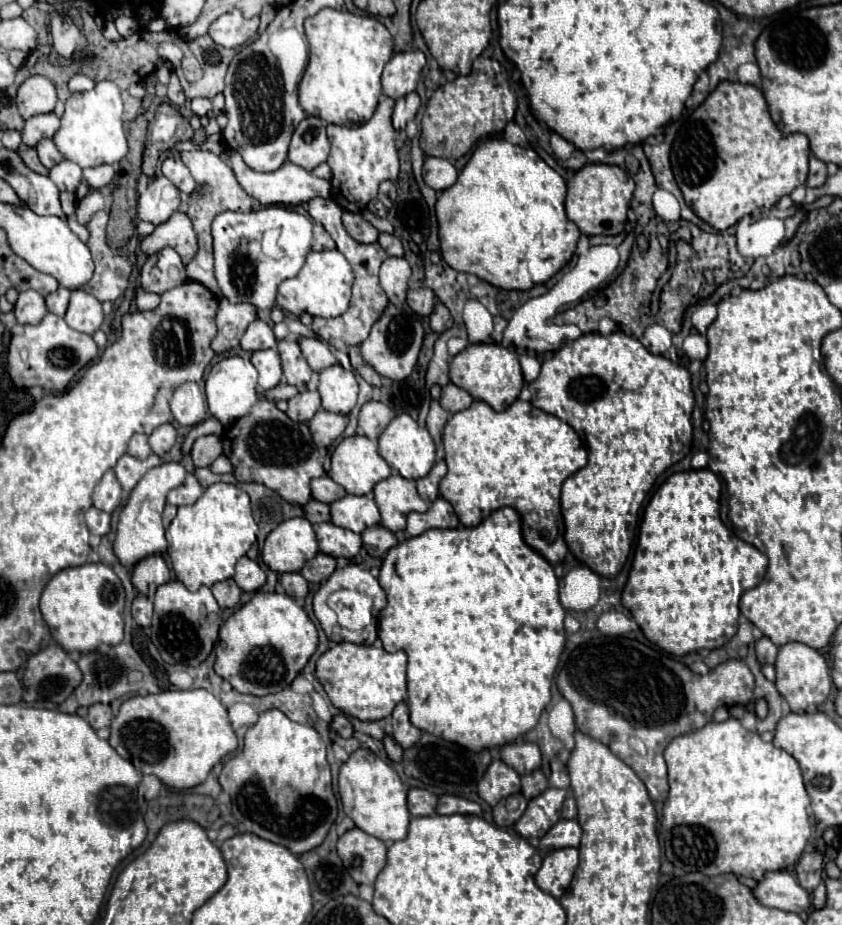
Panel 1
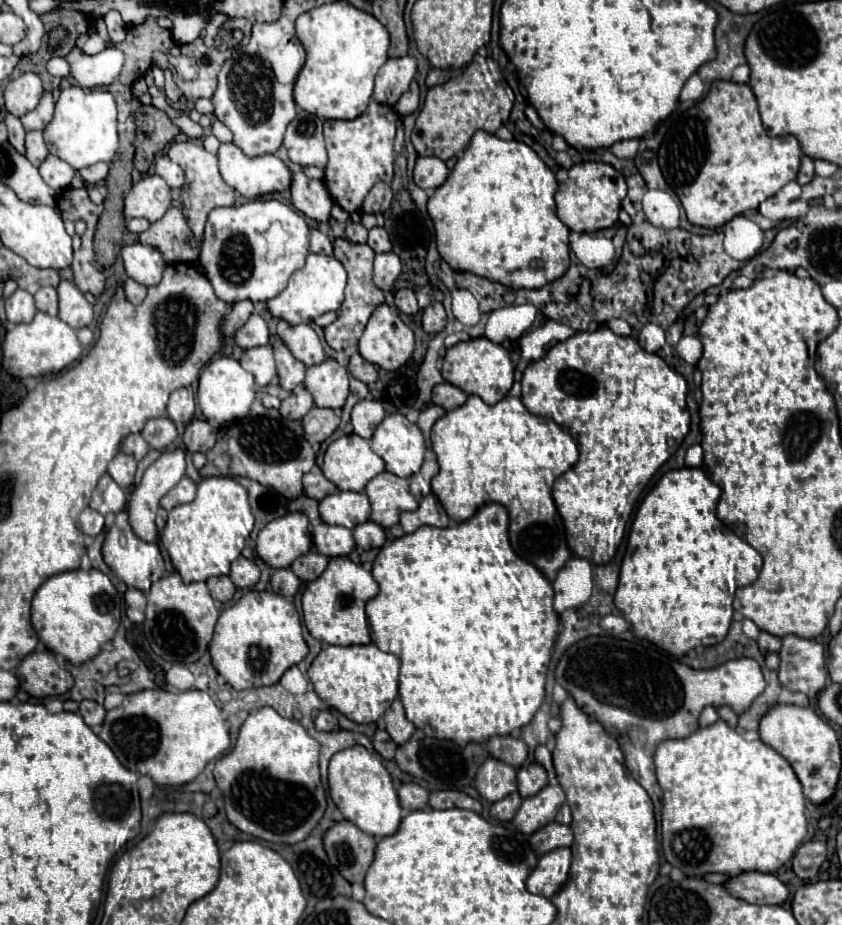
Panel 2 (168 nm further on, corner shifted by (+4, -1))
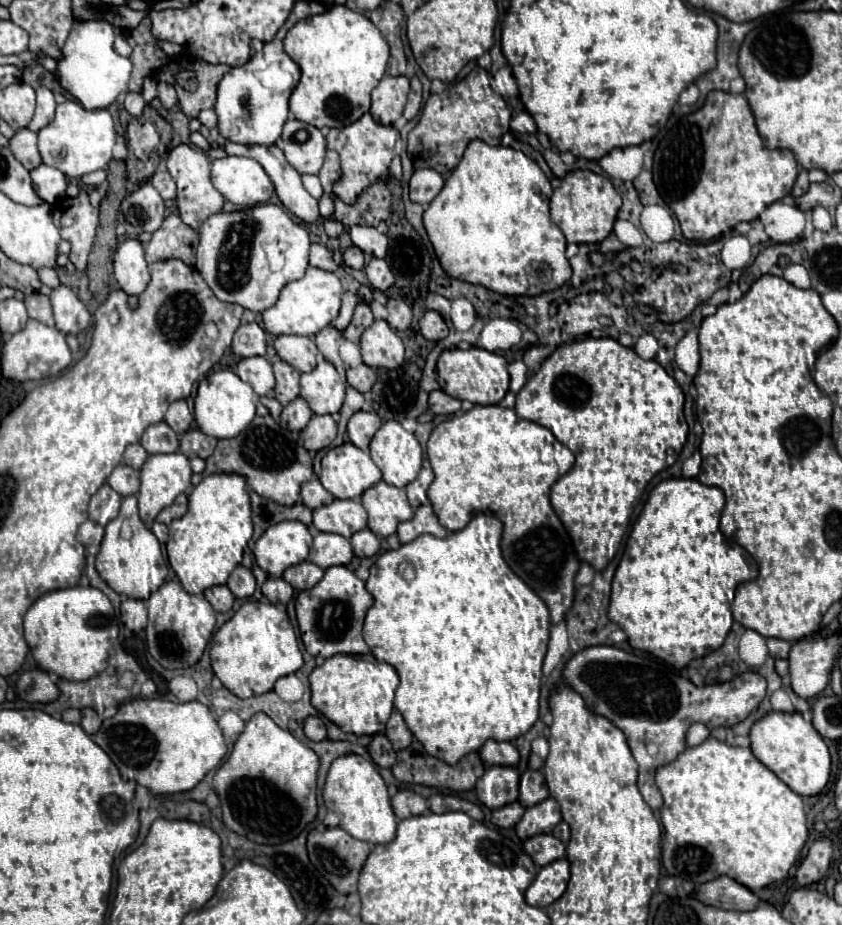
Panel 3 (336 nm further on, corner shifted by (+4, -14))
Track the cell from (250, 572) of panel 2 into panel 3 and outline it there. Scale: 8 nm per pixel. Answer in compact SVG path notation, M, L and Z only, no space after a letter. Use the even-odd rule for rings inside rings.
M237 565L233 569L233 573L229 575L229 579L227 579L227 587L239 599L251 597L253 591L255 591L255 577L253 577L253 573L249 569Z

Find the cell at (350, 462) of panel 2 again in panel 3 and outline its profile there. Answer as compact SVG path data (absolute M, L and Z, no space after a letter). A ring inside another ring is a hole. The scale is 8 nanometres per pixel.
M353 443L329 449L323 461L319 481L337 499L359 499L367 487L381 481L381 471L369 453Z

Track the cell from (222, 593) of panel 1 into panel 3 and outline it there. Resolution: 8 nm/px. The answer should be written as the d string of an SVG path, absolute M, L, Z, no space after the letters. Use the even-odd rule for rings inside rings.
M217 585L217 587L209 587L207 591L203 591L205 599L211 603L211 607L219 613L225 613L233 607L235 597L231 595L231 591L225 585Z

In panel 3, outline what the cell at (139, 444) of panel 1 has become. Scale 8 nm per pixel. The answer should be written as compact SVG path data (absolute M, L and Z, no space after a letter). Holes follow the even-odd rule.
M135 443L135 445L129 445L129 447L125 449L123 463L129 465L129 467L135 467L135 469L141 469L141 465L143 465L145 459L147 459L147 455L149 455L149 453L147 453L139 443Z

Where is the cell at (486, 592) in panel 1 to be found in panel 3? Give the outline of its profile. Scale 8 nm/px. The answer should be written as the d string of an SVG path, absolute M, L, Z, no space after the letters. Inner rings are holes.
M479 513L475 515L467 527L455 533L447 533L447 537L437 539L433 535L419 535L411 543L401 545L399 549L385 551L371 567L369 579L365 581L367 591L373 595L375 603L367 611L365 627L363 627L363 639L371 647L371 653L377 661L387 663L395 667L399 675L399 687L395 691L395 709L405 717L405 723L409 731L423 743L425 751L437 759L443 759L445 763L455 765L463 755L477 751L487 739L495 741L513 741L519 735L527 733L539 715L539 691L541 691L541 665L549 643L549 629L551 619L547 605L509 569L501 555L501 533L503 523L491 515L491 513Z

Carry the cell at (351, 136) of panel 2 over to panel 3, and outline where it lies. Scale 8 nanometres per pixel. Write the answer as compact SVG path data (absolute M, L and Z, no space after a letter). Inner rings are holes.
M365 113L361 119L355 123L341 127L341 129L331 129L327 135L327 147L335 149L341 157L341 171L343 177L335 183L333 193L343 199L345 203L353 203L357 195L369 187L371 183L379 179L389 177L389 163L393 159L393 147L397 139L397 129L395 127L385 127L381 123L375 123L371 113Z

